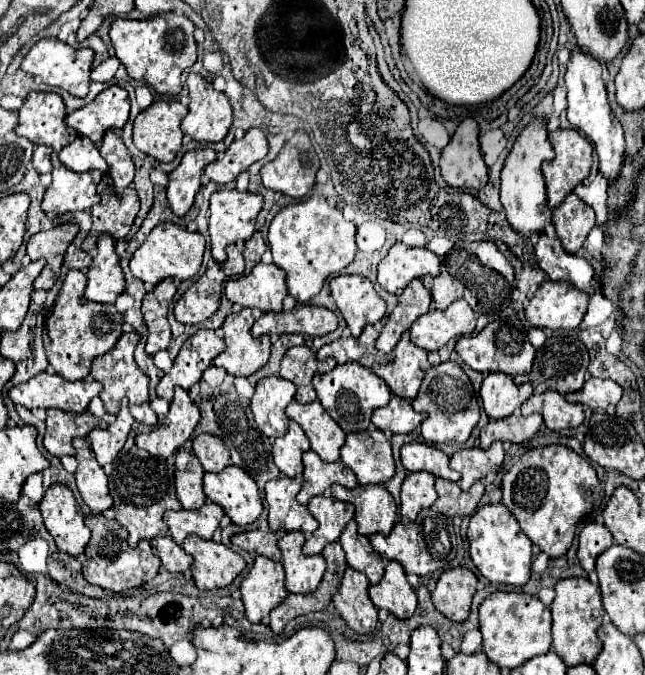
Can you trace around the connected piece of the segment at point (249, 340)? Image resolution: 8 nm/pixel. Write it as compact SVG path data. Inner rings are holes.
M241 308L229 314L223 322L225 350L213 360L231 376L249 376L267 364L271 354L269 336L251 336L251 326L255 318L249 308Z

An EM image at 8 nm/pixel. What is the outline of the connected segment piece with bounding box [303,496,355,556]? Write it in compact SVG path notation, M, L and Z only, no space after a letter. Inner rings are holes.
M313 496L307 504L309 512L317 518L319 528L307 536L305 544L303 544L303 552L305 554L321 554L321 550L329 544L339 540L341 528L345 528L345 524L353 518L353 504L341 502L333 496Z

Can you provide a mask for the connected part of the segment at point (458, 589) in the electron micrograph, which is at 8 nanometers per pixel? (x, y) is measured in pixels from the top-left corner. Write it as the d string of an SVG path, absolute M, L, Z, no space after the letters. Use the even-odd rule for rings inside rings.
M451 568L439 576L437 588L431 592L431 600L445 618L463 622L469 616L475 586L477 576L469 568Z

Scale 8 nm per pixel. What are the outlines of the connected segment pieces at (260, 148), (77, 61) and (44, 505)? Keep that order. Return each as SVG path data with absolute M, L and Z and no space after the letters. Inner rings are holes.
M251 128L245 132L241 140L235 140L221 158L211 162L205 168L205 174L225 186L235 180L243 170L247 170L253 162L259 162L267 156L267 138L259 128Z
M43 38L27 52L27 56L23 58L21 70L31 74L37 80L49 84L49 86L57 86L57 88L67 90L71 96L85 98L89 92L89 84L91 84L91 80L89 80L91 62L93 62L93 50L89 50L89 48L75 50L57 38Z
M63 484L49 486L39 502L39 510L57 548L71 556L83 554L91 532L85 526L85 516L77 506L73 492Z

